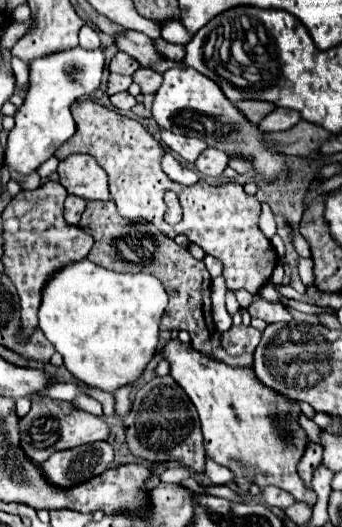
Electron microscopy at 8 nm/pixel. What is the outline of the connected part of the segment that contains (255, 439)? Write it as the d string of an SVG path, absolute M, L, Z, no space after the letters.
M169 340L163 358L171 364L171 376L189 394L199 412L207 456L229 468L235 476L233 482L241 490L247 492L251 484L259 488L277 486L289 492L297 502L305 502L311 508L315 506L315 492L307 488L297 474L297 462L307 442L307 434L297 424L297 404L291 404L287 396L263 386L253 370L231 368L179 340Z

